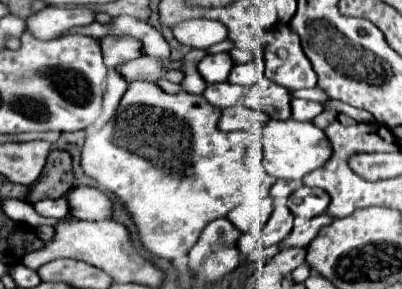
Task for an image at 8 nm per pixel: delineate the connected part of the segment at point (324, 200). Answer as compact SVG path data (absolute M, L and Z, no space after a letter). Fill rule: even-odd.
M299 187L289 195L287 207L291 209L291 213L295 217L303 217L303 219L311 219L317 217L321 213L325 213L329 205L329 195L321 189L311 189L311 187Z

